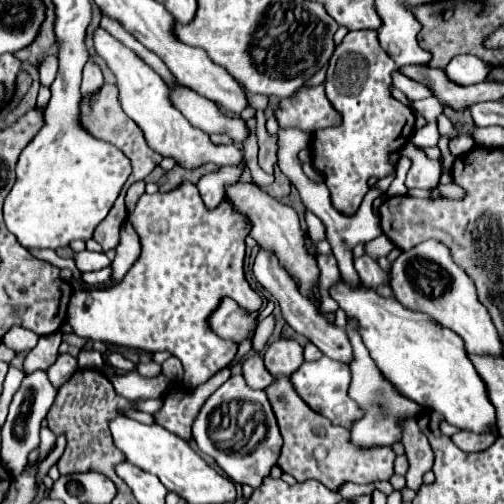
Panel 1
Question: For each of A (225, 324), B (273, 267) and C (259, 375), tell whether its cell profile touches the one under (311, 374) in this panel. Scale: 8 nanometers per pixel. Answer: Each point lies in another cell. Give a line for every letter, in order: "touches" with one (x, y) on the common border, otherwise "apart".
A: apart
B: touches (335, 359)
C: apart

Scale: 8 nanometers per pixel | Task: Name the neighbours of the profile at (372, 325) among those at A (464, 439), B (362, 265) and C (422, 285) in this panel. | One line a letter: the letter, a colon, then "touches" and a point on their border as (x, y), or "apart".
A: touches (478, 433)
B: touches (367, 287)
C: touches (434, 321)

